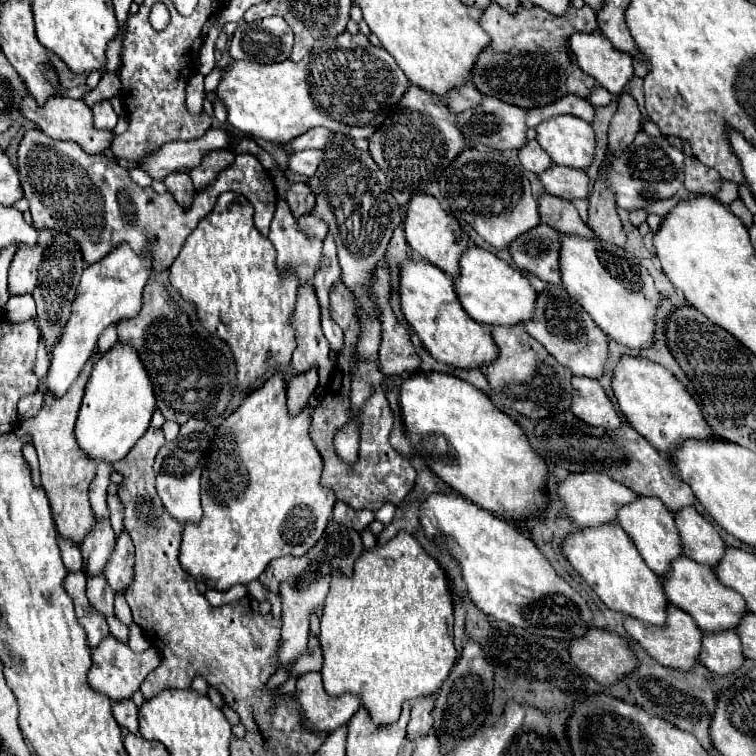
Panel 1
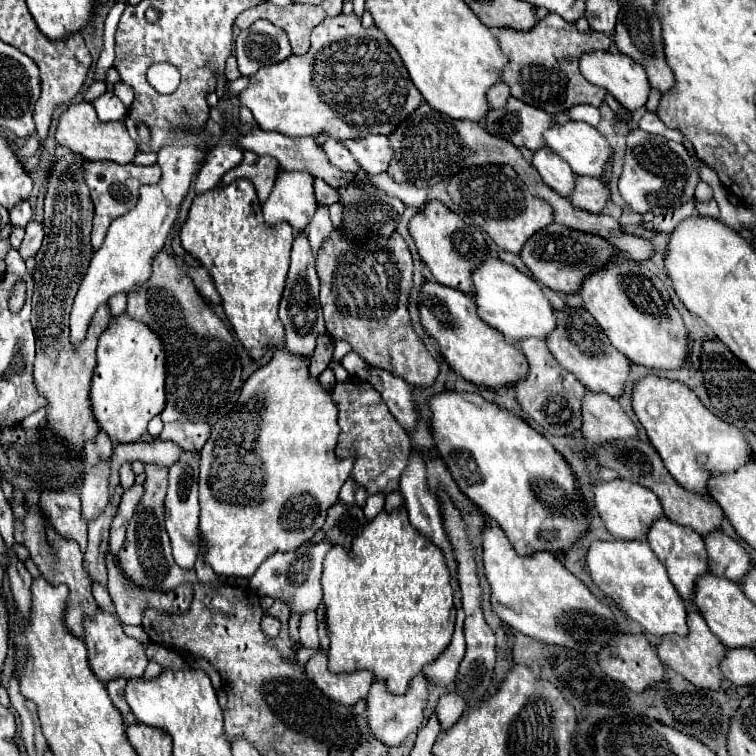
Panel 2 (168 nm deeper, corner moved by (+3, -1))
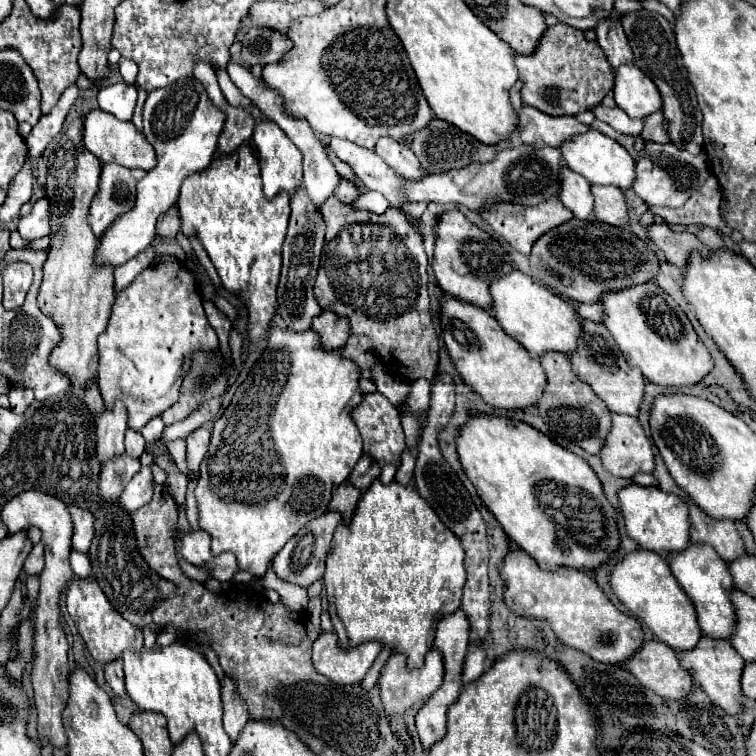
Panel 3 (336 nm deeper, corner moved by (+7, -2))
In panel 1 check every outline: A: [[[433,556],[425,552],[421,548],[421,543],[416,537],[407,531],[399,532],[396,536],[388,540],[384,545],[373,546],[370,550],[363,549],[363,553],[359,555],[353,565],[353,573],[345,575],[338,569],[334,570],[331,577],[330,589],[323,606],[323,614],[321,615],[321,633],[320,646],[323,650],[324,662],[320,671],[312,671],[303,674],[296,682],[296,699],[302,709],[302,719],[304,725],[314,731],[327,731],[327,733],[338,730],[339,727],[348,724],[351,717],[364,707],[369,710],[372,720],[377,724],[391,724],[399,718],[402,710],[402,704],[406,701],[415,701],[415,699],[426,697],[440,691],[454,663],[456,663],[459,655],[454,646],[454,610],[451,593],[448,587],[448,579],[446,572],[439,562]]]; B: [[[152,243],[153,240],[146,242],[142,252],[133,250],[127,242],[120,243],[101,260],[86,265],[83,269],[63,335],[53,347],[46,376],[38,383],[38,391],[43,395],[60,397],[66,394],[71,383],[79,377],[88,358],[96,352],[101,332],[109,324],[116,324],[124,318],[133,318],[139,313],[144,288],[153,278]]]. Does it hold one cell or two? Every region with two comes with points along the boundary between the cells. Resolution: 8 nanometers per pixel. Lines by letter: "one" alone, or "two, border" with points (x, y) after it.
A: two, border (320, 671), (322, 684), (329, 694), (355, 693), (359, 697), (360, 706)
B: one

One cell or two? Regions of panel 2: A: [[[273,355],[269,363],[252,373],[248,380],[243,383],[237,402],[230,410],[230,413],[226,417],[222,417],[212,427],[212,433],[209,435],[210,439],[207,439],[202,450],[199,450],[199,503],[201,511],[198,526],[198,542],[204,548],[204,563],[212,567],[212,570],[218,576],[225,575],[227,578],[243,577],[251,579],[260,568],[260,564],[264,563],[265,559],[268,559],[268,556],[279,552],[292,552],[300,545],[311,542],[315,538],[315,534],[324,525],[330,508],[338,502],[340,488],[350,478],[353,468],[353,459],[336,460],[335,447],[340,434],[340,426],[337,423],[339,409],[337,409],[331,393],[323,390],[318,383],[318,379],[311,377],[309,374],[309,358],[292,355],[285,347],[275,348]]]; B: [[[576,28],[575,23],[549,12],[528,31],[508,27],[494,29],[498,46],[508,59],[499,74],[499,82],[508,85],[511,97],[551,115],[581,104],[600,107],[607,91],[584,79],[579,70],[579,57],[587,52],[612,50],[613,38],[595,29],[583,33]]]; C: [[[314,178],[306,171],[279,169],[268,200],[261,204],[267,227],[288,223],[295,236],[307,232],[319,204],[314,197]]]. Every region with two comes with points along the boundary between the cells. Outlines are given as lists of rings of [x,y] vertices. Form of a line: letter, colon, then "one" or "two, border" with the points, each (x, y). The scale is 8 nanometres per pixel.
A: one
B: one
C: one

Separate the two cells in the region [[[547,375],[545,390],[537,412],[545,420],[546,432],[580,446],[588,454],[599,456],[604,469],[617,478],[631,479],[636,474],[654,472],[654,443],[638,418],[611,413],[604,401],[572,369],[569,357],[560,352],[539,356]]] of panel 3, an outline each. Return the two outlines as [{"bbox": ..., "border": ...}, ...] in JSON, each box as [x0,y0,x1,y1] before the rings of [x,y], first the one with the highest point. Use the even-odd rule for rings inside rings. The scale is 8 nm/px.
[{"bbox":[537,352,612,456],"border":[[[560,352],[539,356],[547,375],[545,390],[537,405],[537,412],[545,420],[546,432],[580,446],[588,454],[599,456],[612,429],[611,411],[587,382],[580,380],[572,369],[569,357]]]},{"bbox":[599,413,654,479],"border":[[[611,413],[612,429],[609,429],[608,436],[599,455],[603,462],[604,469],[617,478],[631,479],[636,474],[654,472],[654,443],[651,435],[644,431],[638,418],[627,416],[627,414]]]}]

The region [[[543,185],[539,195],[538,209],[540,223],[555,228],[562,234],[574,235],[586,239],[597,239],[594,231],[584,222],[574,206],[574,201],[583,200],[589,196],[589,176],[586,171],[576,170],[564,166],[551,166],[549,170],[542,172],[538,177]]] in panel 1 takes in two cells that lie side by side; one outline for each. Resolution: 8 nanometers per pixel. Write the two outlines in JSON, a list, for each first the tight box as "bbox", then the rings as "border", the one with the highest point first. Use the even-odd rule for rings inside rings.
[{"bbox":[538,165,589,202],"border":[[[554,165],[538,178],[544,190],[564,200],[574,202],[589,196],[589,176],[586,171]]]},{"bbox":[538,189,597,239],"border":[[[543,189],[539,195],[538,209],[540,223],[547,224],[562,234],[597,239],[594,231],[579,217],[572,201],[559,198]]]}]

